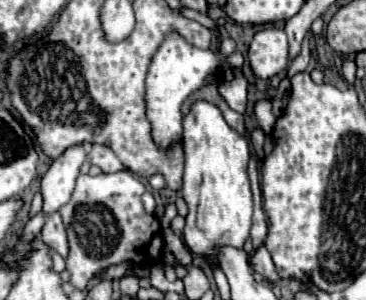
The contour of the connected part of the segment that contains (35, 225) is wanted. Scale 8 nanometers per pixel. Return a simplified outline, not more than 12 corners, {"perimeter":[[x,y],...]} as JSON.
{"perimeter":[[35,215],[29,219],[21,241],[33,241],[41,233],[45,215]]}

